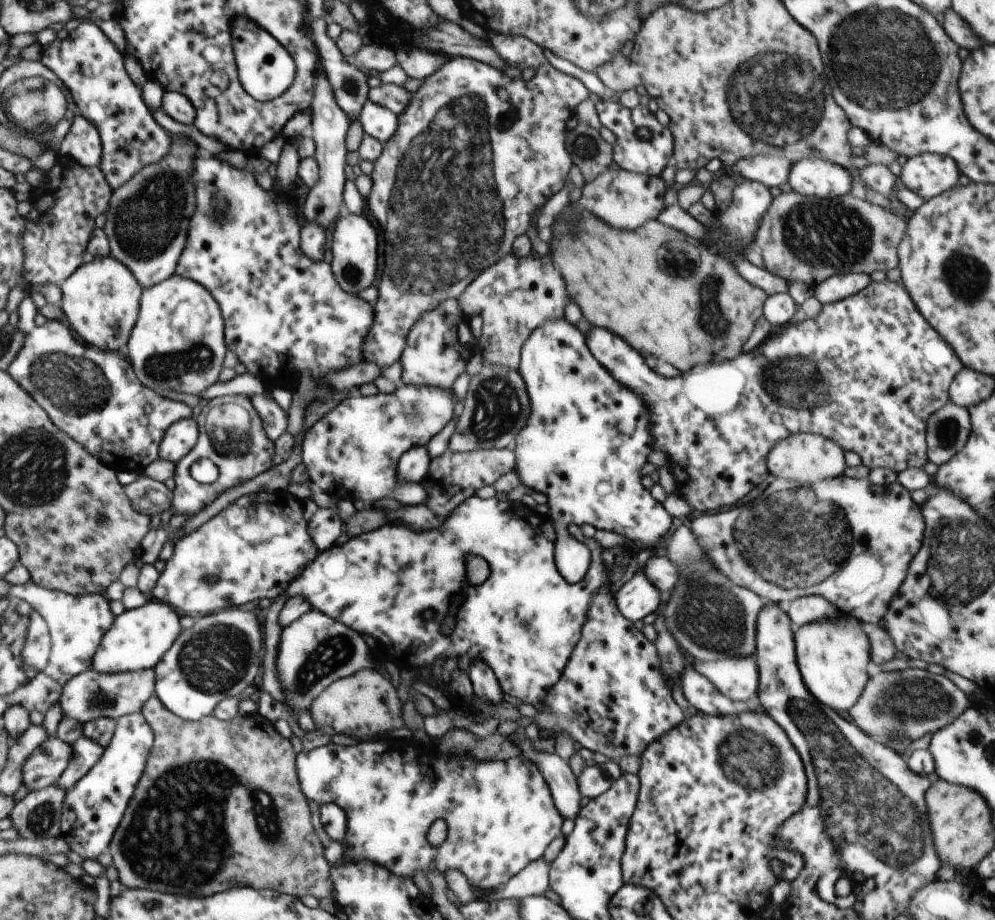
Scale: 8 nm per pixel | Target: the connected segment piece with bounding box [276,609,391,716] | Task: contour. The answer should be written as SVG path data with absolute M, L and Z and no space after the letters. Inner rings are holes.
M310 609L292 622L288 628L282 629L278 646L278 676L284 686L287 711L298 716L300 712L308 712L310 705L321 692L324 692L334 681L352 676L355 672L366 669L376 669L379 665L391 669L386 660L368 654L368 646L364 637L353 628L348 628L339 620L326 616L323 612Z

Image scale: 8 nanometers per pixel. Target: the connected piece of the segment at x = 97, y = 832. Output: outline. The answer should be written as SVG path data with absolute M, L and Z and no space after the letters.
M141 712L121 716L115 721L114 736L100 762L74 788L67 790L62 806L60 837L64 838L70 850L87 859L98 858L112 843L136 784L145 772L150 748L156 739L153 727Z

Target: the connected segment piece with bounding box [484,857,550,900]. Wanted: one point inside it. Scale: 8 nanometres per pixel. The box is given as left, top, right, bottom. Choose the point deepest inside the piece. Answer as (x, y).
(533, 880)

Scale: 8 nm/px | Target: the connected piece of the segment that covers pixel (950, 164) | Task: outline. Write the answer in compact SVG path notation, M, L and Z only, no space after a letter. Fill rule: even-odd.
M922 153L908 157L898 177L906 188L925 201L954 188L961 172L949 156Z

